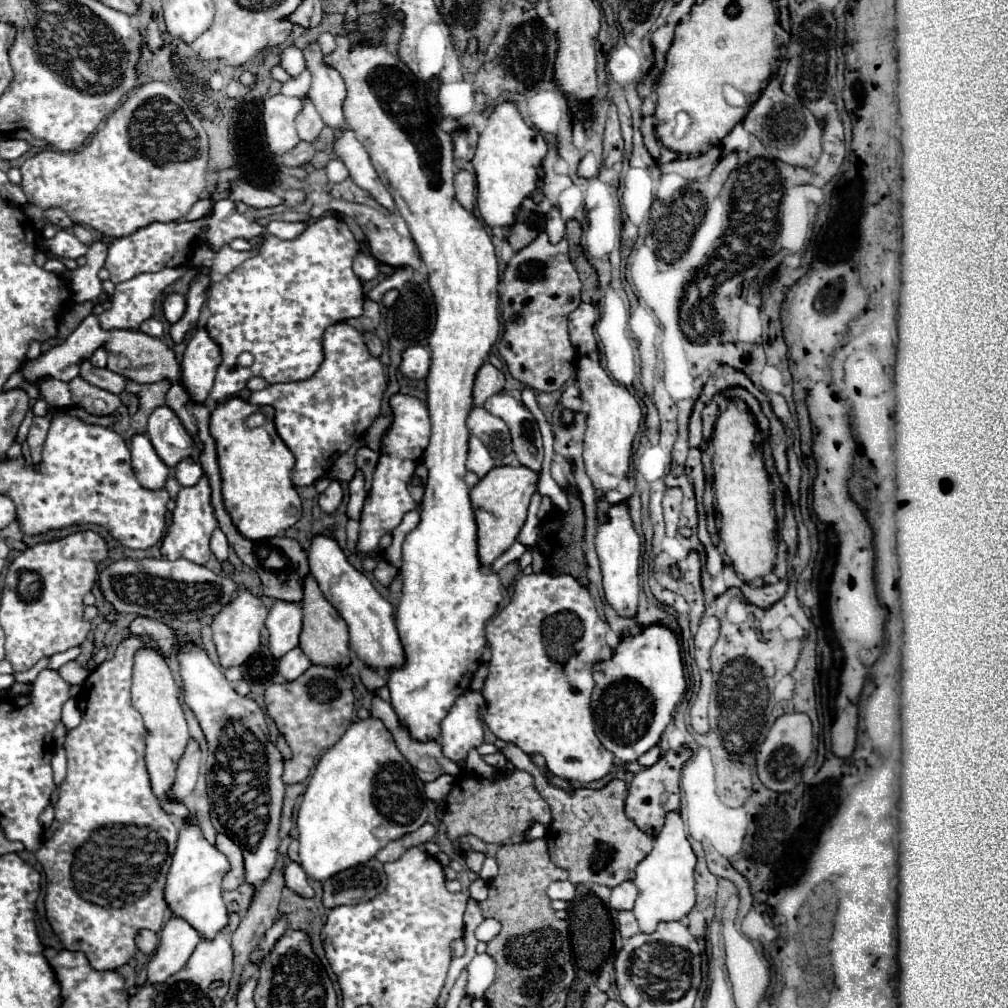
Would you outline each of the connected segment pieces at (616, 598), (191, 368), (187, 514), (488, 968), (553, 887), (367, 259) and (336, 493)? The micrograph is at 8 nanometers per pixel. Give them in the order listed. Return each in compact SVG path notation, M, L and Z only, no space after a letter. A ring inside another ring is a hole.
M614 504L606 510L608 520L600 520L596 532L596 552L600 558L600 570L604 576L604 596L606 604L610 604L618 616L630 618L638 612L638 558L640 558L640 538L632 526L630 514L624 506Z
M204 328L198 330L188 342L180 364L182 386L186 388L186 392L194 402L198 404L206 402L220 362L222 362L222 356L220 356L218 344L208 336Z
M202 476L202 480L192 488L180 490L176 498L176 510L172 512L172 524L162 540L162 548L160 548L162 556L168 560L176 560L176 556L190 556L190 562L206 564L206 560L212 554L208 548L208 540L216 528L218 528L218 520L214 516L214 506L210 498L210 482L206 480L206 476Z
M476 954L468 964L468 996L470 998L484 998L486 990L490 988L496 974L496 964L488 954Z
M568 880L566 882L552 882L548 886L548 896L552 900L564 900L564 902L568 902L568 900L574 898L574 886Z
M360 250L354 258L354 274L360 280L374 280L378 276L378 262L370 254Z
M334 480L320 496L318 496L318 504L324 512L334 512L338 508L338 504L342 502L342 488L340 484Z

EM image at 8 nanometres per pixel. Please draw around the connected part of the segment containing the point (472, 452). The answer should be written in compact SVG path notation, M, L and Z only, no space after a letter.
M472 434L468 440L468 460L466 460L466 468L470 472L476 472L480 478L484 478L488 474L490 468L494 468L494 460L488 454L486 446Z

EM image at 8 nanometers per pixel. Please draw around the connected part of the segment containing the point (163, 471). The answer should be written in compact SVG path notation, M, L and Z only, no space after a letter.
M148 434L132 436L130 452L132 452L132 464L134 464L134 474L138 476L138 482L144 488L154 488L154 490L162 488L170 474L170 468L156 454Z

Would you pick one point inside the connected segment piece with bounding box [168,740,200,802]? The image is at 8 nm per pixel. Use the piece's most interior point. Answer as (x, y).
(187, 772)

